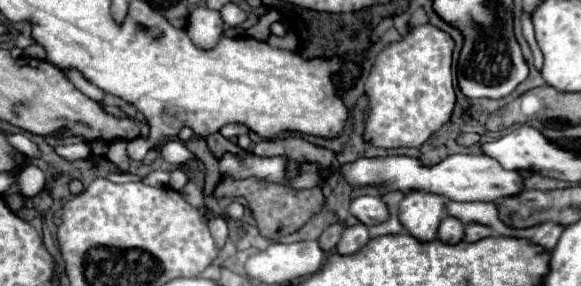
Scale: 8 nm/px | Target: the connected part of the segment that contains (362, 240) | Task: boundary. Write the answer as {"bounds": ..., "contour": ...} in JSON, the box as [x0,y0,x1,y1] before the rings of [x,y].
{"bounds":[337,224,369,254],"contour":[[[355,224],[355,226],[345,226],[341,240],[337,244],[339,254],[355,254],[359,248],[363,248],[369,242],[367,226],[365,224]]]}

